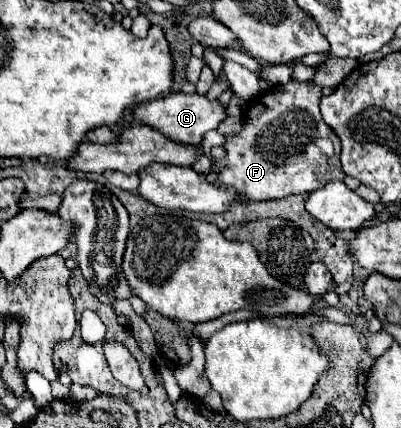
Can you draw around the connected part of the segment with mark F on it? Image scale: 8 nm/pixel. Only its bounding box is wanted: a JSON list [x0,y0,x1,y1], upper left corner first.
[206,80,344,200]

